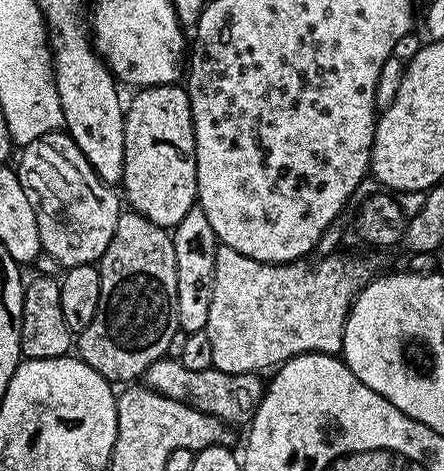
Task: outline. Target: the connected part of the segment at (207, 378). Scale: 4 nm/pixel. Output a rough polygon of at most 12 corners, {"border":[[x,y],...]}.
{"border":[[173,356],[143,375],[149,389],[230,427],[261,403],[258,373],[191,372]]}

